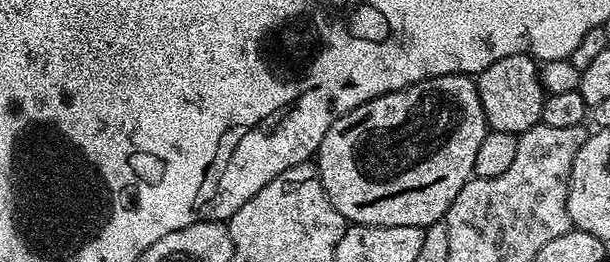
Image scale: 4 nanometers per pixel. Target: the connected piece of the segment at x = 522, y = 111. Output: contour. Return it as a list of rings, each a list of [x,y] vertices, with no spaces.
[[[528,53],[507,55],[507,59],[495,59],[491,67],[476,74],[475,80],[479,91],[479,103],[483,103],[483,115],[489,129],[520,135],[541,124],[541,112],[547,94],[541,85],[538,62]]]

